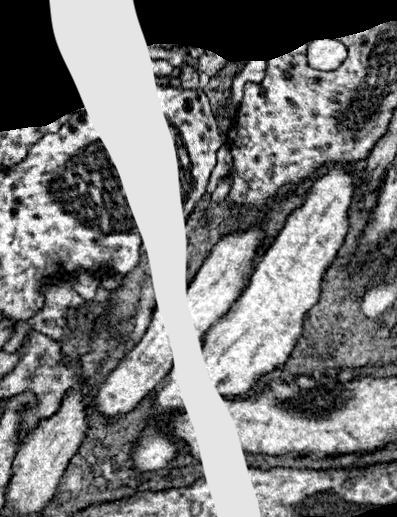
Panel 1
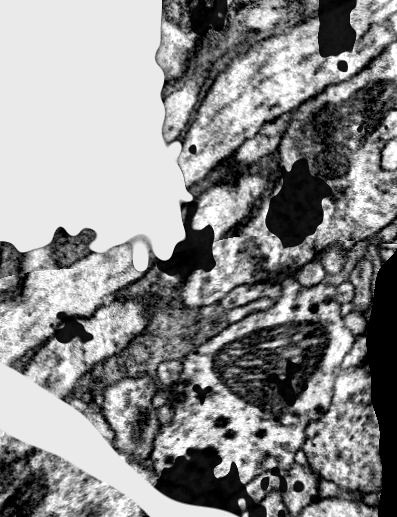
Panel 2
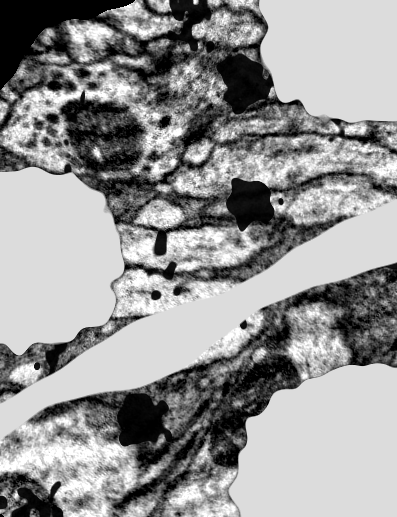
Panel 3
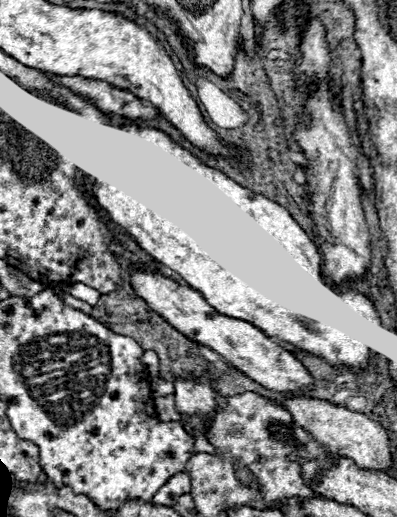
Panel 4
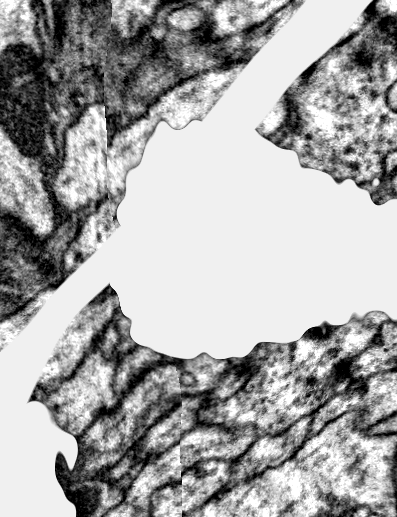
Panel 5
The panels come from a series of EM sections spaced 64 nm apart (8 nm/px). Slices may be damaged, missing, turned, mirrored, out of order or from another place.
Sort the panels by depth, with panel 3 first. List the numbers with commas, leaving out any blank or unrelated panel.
3, 5, 1, 4, 2

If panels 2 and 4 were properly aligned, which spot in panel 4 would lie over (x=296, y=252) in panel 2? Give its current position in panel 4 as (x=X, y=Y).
(x=38, y=263)

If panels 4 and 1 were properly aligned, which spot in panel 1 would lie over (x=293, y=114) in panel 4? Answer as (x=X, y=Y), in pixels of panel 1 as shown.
(x=387, y=382)

